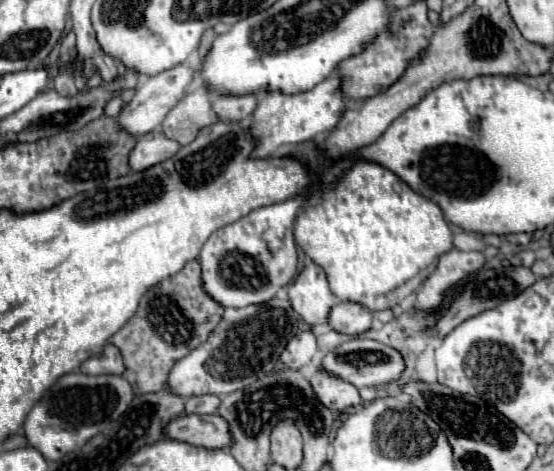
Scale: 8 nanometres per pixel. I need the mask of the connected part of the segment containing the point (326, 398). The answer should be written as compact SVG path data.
M318 370L310 378L310 384L312 384L312 390L314 390L316 398L326 408L330 408L334 412L340 412L340 410L346 410L350 406L360 404L360 394L358 394L356 386L352 386L352 384L348 384L344 380L338 380L338 378L330 376L324 370Z

